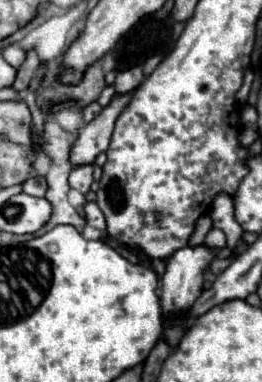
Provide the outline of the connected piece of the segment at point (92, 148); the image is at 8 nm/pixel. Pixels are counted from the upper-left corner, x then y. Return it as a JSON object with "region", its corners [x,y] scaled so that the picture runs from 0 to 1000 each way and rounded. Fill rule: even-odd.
{"region":[[[496,246],[489,251],[435,251],[420,277],[397,283],[344,325],[328,325],[305,340],[290,372],[275,377],[275,393],[267,393],[275,440],[321,435],[321,429],[359,429],[366,408],[382,398],[412,393],[443,309],[458,304],[458,293],[473,288],[473,277],[489,267],[496,267]]]}

